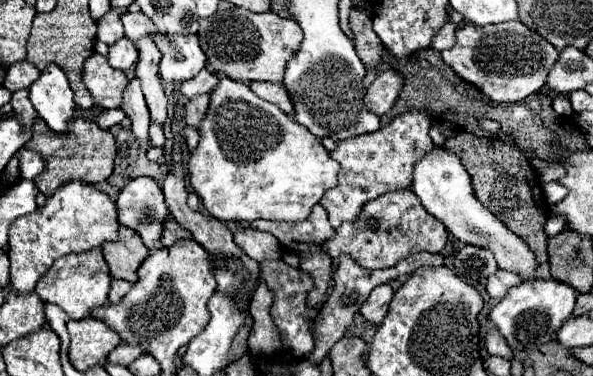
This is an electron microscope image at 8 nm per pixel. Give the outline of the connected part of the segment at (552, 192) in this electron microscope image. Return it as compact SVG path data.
M551 181L551 183L545 183L545 185L543 185L543 193L545 193L545 199L547 199L551 205L555 205L555 203L559 203L559 201L567 195L567 189L565 189L561 183Z

